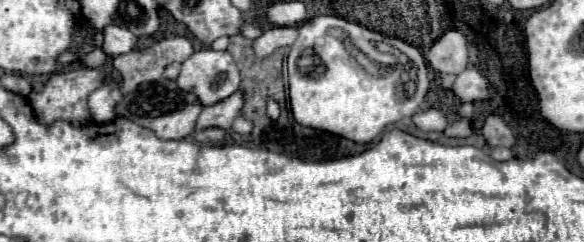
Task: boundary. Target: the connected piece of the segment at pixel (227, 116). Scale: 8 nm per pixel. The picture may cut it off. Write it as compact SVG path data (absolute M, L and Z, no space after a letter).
M236 91L228 99L216 103L216 105L204 107L200 117L198 117L196 129L202 131L202 129L208 129L208 127L220 127L224 131L230 131L234 119L242 111L242 105L244 105L244 95L242 95L242 91Z

